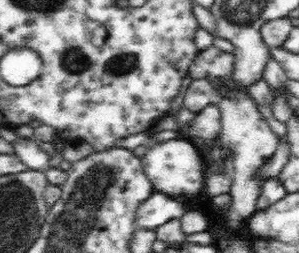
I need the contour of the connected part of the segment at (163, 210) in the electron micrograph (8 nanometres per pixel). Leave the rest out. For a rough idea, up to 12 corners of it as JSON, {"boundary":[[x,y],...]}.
{"boundary":[[153,191],[140,205],[137,228],[158,226],[188,212],[186,204]]}

